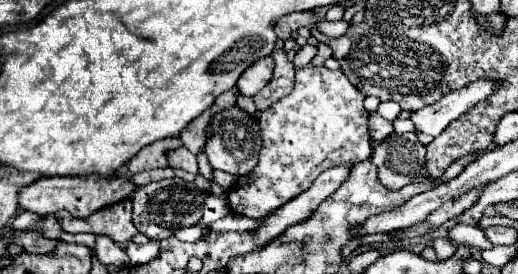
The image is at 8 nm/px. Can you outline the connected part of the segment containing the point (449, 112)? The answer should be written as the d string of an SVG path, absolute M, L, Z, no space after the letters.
M488 79L472 81L470 85L466 85L462 89L446 93L436 103L426 105L424 109L414 111L410 115L410 119L414 121L416 129L420 129L422 133L428 133L432 137L436 137L436 135L440 135L444 131L444 127L450 121L458 119L462 113L470 111L480 101L488 99L498 87L500 87L498 81L488 81Z

